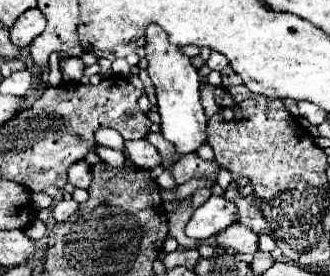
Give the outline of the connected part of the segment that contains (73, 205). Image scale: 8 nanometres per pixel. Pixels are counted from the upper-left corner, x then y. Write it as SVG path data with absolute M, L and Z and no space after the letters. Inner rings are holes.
M63 199L63 201L59 201L59 203L55 203L55 207L53 207L53 219L55 221L65 221L65 219L69 219L75 211L77 211L77 201L73 201L73 199Z

